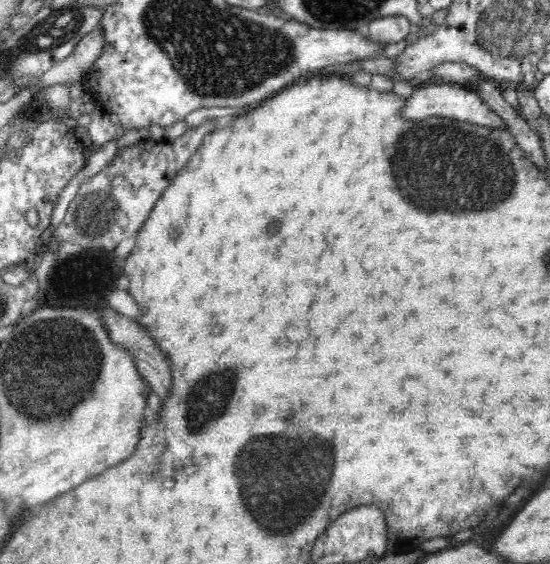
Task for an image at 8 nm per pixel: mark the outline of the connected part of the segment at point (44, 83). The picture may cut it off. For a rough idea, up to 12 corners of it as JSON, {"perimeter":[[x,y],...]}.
{"perimeter":[[101,29],[86,34],[67,58],[35,81],[38,89],[71,85],[99,58]]}

